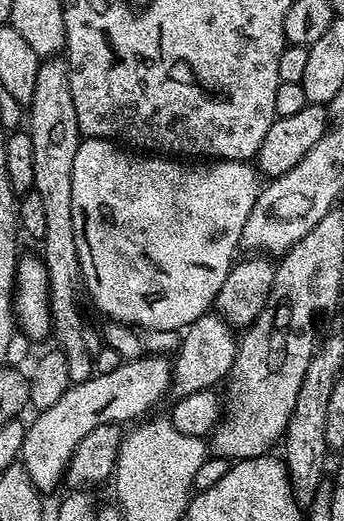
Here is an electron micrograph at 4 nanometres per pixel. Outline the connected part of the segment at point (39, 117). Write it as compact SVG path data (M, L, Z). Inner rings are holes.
M52 56L40 61L29 113L29 133L33 140L33 192L41 196L41 205L45 207L41 257L49 276L51 314L80 314L81 275L77 240L73 236L73 159L77 157L81 135L77 108L73 108L73 92L69 88L67 63L62 57Z

